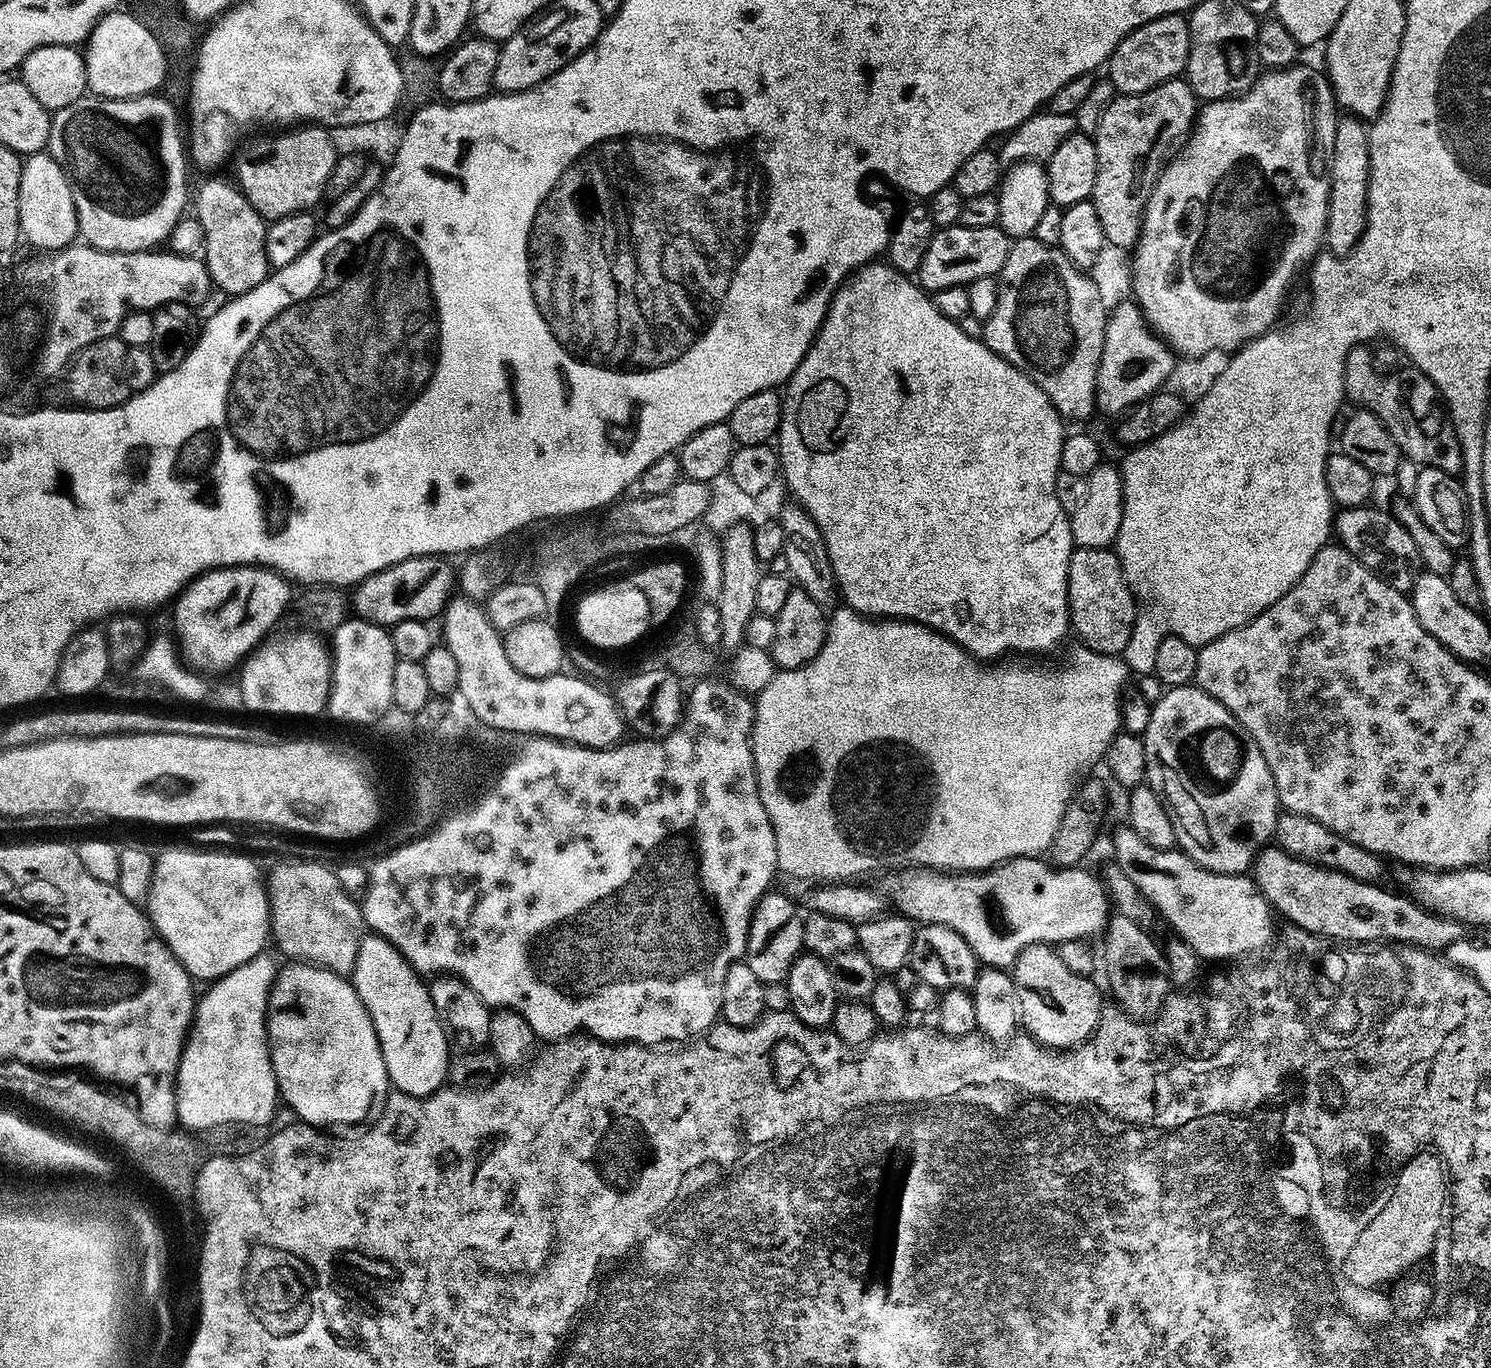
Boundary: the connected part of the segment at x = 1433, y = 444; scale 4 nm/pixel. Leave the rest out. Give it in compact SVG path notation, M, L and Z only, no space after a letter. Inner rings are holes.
M1356 346L1348 353L1344 391L1347 399L1361 409L1372 411L1390 430L1401 453L1416 466L1437 468L1459 477L1466 457L1456 433L1455 423L1450 422L1443 397L1434 381L1422 371L1400 372L1397 376L1383 376L1376 369L1371 347Z

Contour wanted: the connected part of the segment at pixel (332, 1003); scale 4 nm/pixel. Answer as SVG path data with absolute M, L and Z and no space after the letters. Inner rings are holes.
M292 962L287 966L289 967L286 972L288 989L284 992L280 982L273 983L272 995L270 997L271 1003L268 1006L268 1039L272 1049L272 1065L276 1071L276 1081L280 1083L280 1095L283 1103L285 1105L288 1103L300 1115L297 1117L305 1124L313 1126L325 1126L324 1124L360 1124L371 1114L372 1107L376 1104L376 1096L382 1095L387 1088L390 1088L390 1064L389 1061L384 1059L384 1051L380 1049L380 1033L376 1030L376 1024L373 1022L371 1014L366 1010L362 998L358 995L349 994L347 996L344 992L336 992L333 996L316 997L316 991L320 988L320 984L316 980L329 979L330 976L324 969L313 969L311 964L301 964L299 962ZM310 974L316 980L300 980L300 976L308 976Z

